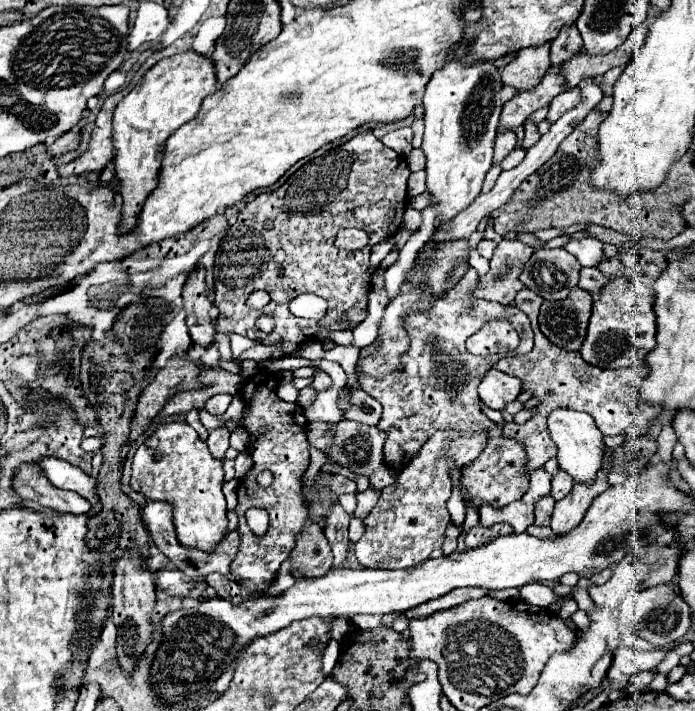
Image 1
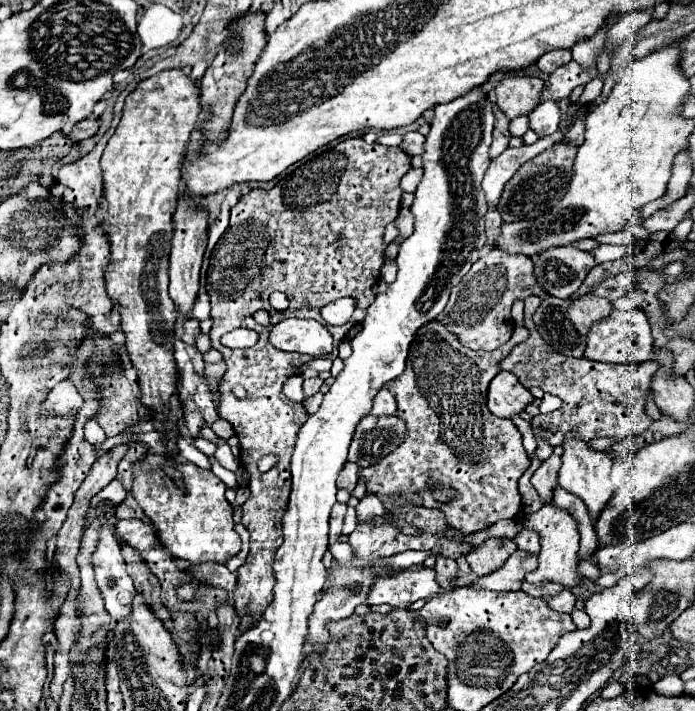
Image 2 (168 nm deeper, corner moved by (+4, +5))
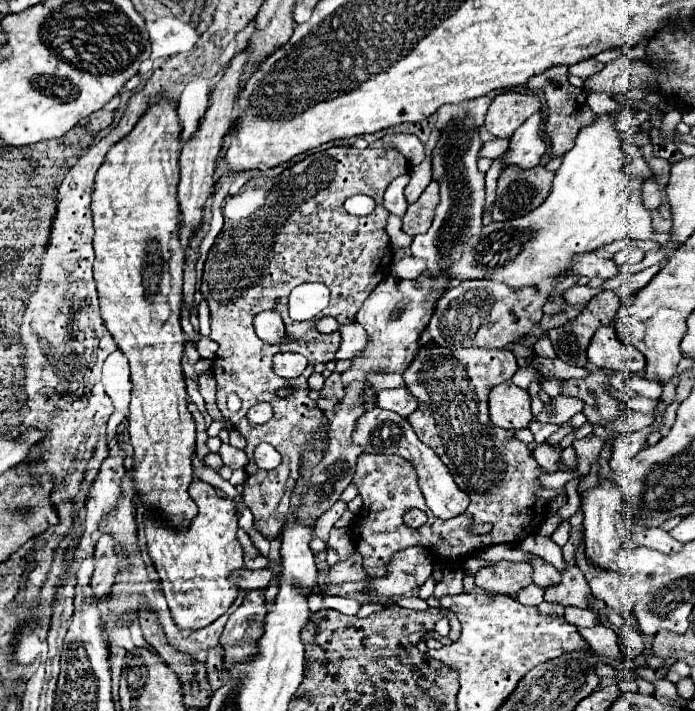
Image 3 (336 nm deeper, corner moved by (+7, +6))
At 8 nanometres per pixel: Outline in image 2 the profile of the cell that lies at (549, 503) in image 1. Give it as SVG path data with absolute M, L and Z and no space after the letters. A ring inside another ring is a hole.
M550 455L546 461L542 461L538 471L532 475L532 485L544 503L552 499L552 491L558 485L558 469L560 469L560 457Z

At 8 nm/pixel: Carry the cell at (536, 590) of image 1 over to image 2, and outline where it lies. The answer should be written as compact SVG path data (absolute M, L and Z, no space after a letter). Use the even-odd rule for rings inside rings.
M564 589L560 595L548 599L548 605L550 605L550 609L554 609L558 613L572 613L572 609L576 605L576 597L572 595L570 589Z

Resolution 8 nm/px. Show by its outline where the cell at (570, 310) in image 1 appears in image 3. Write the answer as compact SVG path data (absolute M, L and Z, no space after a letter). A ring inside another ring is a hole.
M603 290L589 300L585 310L575 320L547 330L557 358L573 366L585 366L587 346L593 332L599 326L611 324L615 320L619 306L621 302L617 294L613 290Z

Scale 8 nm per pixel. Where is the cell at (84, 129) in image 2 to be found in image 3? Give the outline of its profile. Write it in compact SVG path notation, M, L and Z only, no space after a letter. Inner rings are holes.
M97 110L97 112L93 112L93 114L87 118L85 128L87 128L87 132L97 134L97 132L105 130L107 126L111 126L111 122L113 122L113 112L109 112L109 110Z

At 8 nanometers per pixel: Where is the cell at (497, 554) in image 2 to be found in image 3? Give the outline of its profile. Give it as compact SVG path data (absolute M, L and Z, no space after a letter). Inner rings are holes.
M507 560L493 562L491 566L483 566L483 568L477 570L475 584L479 588L487 590L489 594L507 594L507 596L513 596L517 590L521 590L521 586L531 584L531 566L521 564L521 562L507 562Z

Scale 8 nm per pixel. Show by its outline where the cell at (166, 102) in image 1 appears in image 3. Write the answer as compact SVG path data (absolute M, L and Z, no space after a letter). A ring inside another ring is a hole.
M161 94L149 110L137 120L133 130L121 138L105 156L97 176L91 200L93 224L95 224L95 262L93 274L97 282L101 318L117 342L119 350L129 358L131 364L131 414L127 420L127 430L135 450L133 466L133 486L137 490L139 502L145 508L157 508L163 518L167 518L177 528L187 528L191 518L197 514L195 500L189 496L187 488L193 480L191 456L195 452L195 420L187 410L185 376L181 368L183 346L187 342L179 316L181 316L181 284L183 284L183 264L185 252L177 238L177 182L179 166L177 158L183 148L181 124L177 114L177 104Z

